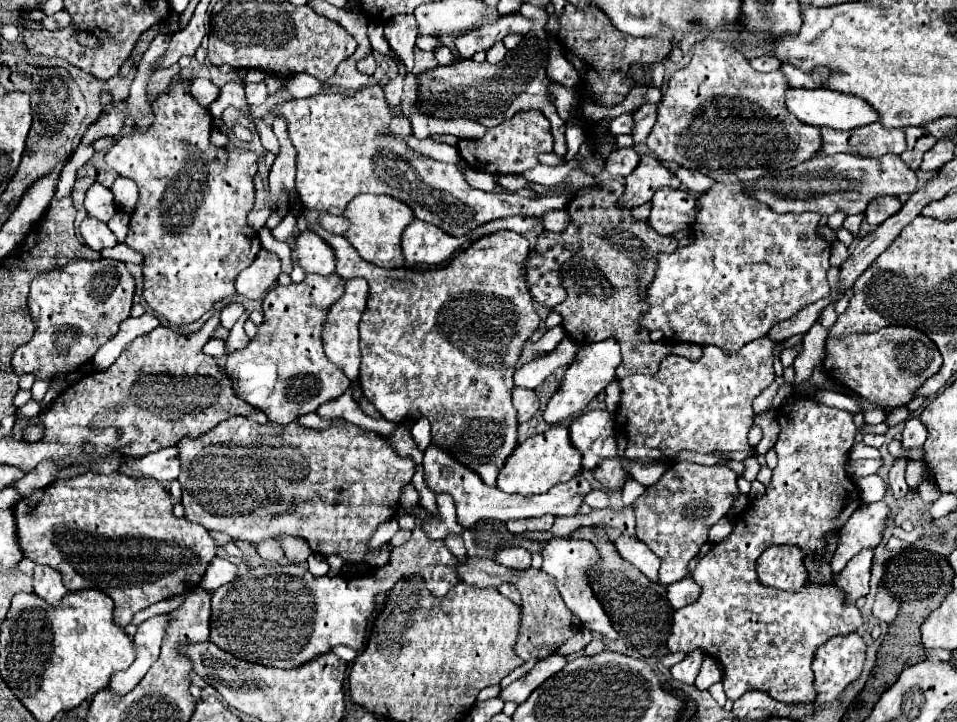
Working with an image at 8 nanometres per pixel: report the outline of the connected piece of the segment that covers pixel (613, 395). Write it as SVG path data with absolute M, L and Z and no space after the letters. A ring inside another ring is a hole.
M610 381L604 391L606 391L606 409L610 413L616 413L618 405L620 405L620 385L618 385L618 381Z

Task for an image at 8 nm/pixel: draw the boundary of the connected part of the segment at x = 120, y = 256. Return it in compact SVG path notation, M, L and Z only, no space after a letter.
M118 243L116 247L112 249L102 249L100 251L102 257L110 257L110 259L118 259L118 261L124 261L124 263L140 263L142 261L142 255L138 255L138 251L134 253L130 247L126 247L124 243Z

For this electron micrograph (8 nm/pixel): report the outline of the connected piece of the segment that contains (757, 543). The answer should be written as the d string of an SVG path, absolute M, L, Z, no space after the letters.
M788 399L788 401L776 411L776 417L778 417L778 423L780 423L780 437L778 437L778 441L776 441L776 445L774 445L774 449L776 449L776 453L778 453L778 465L776 465L776 469L774 469L772 483L766 487L766 495L764 495L764 497L752 501L752 503L746 507L748 511L734 523L732 535L726 537L724 541L716 543L716 545L702 557L702 561L698 563L698 567L694 569L692 577L694 577L694 581L702 587L702 593L700 593L700 599L698 599L698 601L694 601L694 603L690 603L690 605L686 605L686 607L674 611L674 623L672 623L672 633L670 633L668 649L670 649L672 653L674 653L674 651L684 651L684 653L688 653L688 651L692 651L694 647L700 647L702 651L706 651L706 655L718 659L720 665L724 667L724 669L722 669L722 671L724 671L722 683L724 683L726 697L728 697L730 701L736 701L738 697L742 697L742 695L744 695L746 691L750 691L750 689L758 689L758 691L764 691L764 693L768 693L768 695L772 695L774 699L784 701L784 703L796 703L796 701L798 701L798 703L808 703L810 699L814 699L814 683L812 683L812 681L814 681L814 675L812 675L812 669L810 669L810 659L814 657L816 647L820 647L820 645L822 645L828 637L832 637L832 635L856 631L856 629L862 625L860 609L856 607L854 601L842 599L842 595L838 595L838 589L836 589L834 585L830 585L830 587L816 587L816 585L810 581L808 591L796 591L796 593L790 593L790 591L774 591L774 589L762 587L762 585L758 583L756 567L754 567L754 565L756 565L756 559L762 555L762 551L764 551L766 547L770 547L770 545L800 545L804 551L816 553L816 557L820 557L820 553L824 551L824 533L828 533L828 531L838 531L838 529L846 523L846 519L860 507L858 489L856 489L854 481L848 479L848 475L846 475L846 471L844 471L844 465L846 465L846 461L848 461L848 451L850 451L850 447L854 445L854 437L856 437L856 433L858 433L858 427L856 427L854 421L852 421L852 413L842 411L842 409L828 407L828 405L818 403L818 401L814 401L814 399Z

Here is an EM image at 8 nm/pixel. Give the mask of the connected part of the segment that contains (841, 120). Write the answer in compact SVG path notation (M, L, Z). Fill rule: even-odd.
M790 87L790 91L786 91L786 107L802 123L808 123L814 127L826 125L834 129L854 129L854 127L862 127L866 123L878 121L878 115L874 115L874 109L866 107L862 99L854 99L852 95L838 95L826 89L792 89Z

